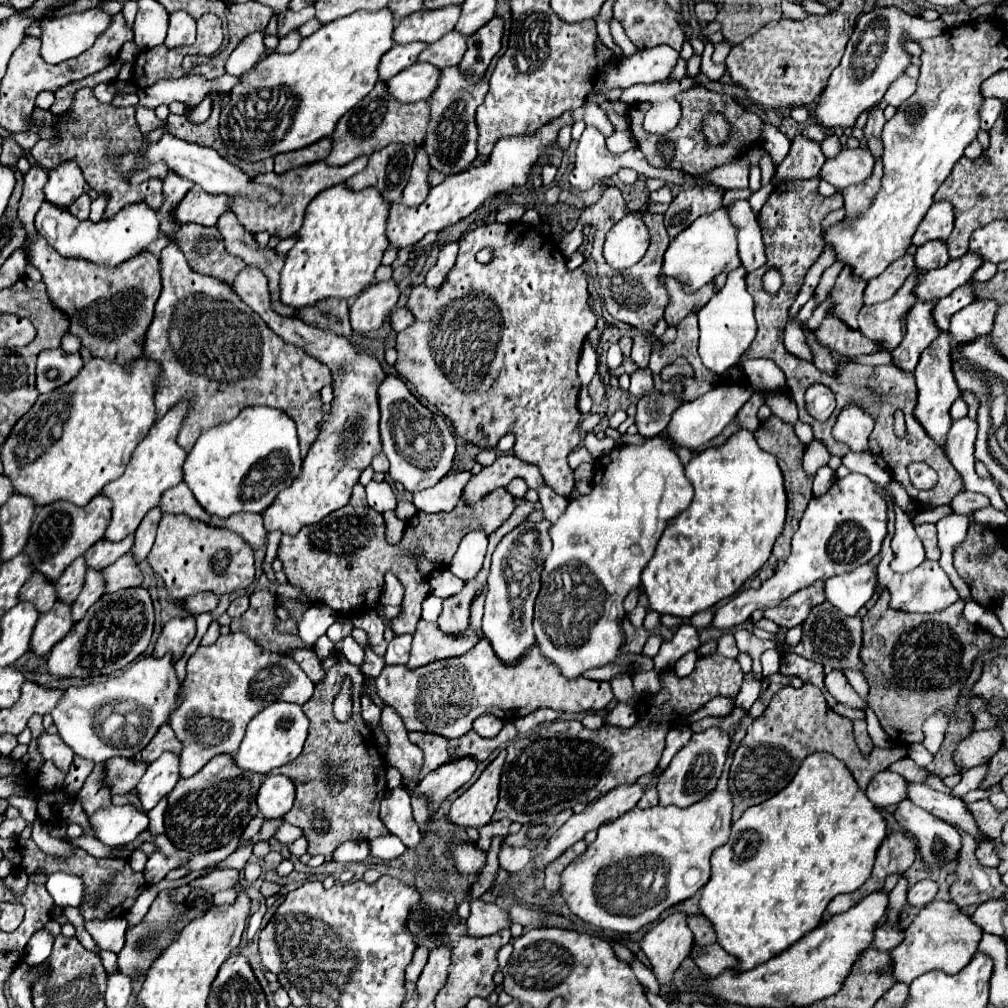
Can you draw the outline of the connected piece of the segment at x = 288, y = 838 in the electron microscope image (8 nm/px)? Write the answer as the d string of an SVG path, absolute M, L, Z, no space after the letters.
M281 822L279 824L279 828L277 828L277 832L273 834L273 838L277 840L277 842L281 842L281 844L291 844L293 840L297 840L301 836L301 832L295 828L295 826L291 826L289 822Z

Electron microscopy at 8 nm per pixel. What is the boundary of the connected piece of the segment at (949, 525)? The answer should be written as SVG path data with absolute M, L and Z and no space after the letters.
M945 516L941 518L937 524L937 532L939 532L939 548L941 548L941 558L939 564L941 568L947 572L951 584L955 586L955 590L959 592L961 600L969 602L971 594L967 590L967 584L959 578L955 566L953 566L953 548L959 546L959 542L965 538L967 534L967 516Z

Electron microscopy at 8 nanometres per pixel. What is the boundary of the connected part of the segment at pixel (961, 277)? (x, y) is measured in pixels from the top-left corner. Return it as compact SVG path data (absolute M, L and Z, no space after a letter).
M965 254L959 260L949 260L943 268L937 268L935 272L919 274L915 296L919 296L921 302L937 302L939 298L949 296L961 284L967 284L981 264L983 260L979 260L979 256Z

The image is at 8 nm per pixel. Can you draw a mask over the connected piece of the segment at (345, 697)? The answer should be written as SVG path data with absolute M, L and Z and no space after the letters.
M344 678L341 692L336 696L333 702L333 713L337 720L341 722L347 721L351 717L352 700L351 700L352 684L349 678Z

